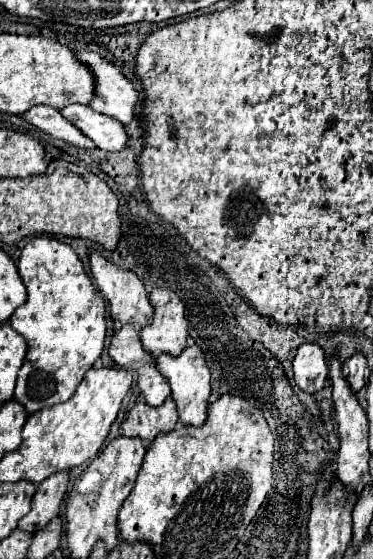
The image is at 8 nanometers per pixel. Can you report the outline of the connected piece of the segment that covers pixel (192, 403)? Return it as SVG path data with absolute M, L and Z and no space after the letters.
M192 345L192 347L186 347L180 357L158 355L156 367L166 377L172 389L172 399L176 403L182 425L190 425L190 427L204 425L208 415L208 397L210 397L210 369L206 367L206 361L202 359L202 351L196 345Z

